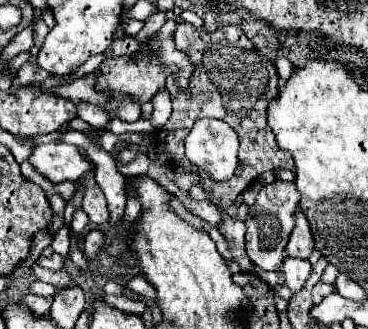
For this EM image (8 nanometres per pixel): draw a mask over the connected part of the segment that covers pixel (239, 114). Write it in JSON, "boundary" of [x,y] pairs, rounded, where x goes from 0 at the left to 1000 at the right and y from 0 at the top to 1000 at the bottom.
{"boundary":[[[486,73],[476,91],[476,134],[486,152],[497,152],[514,182],[530,195],[530,219],[519,237],[519,255],[508,274],[486,274],[470,249],[470,231],[459,237],[459,286],[465,286],[467,347],[454,377],[427,401],[427,444],[454,456],[470,480],[476,505],[514,511],[546,532],[543,565],[573,599],[568,578],[579,565],[579,547],[538,520],[524,498],[514,498],[503,474],[497,432],[541,359],[601,359],[611,365],[655,426],[649,468],[666,468],[666,523],[682,523],[682,541],[693,547],[704,529],[715,529],[731,498],[742,511],[802,511],[802,492],[780,474],[780,462],[764,462],[764,450],[747,438],[747,419],[726,407],[726,316],[758,292],[758,225],[742,188],[715,170],[704,152],[693,152],[688,128],[666,109],[666,97],[649,79],[606,79],[584,97],[563,97],[552,85],[524,85],[519,73]]]}

